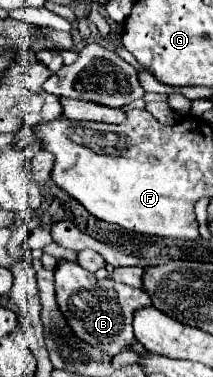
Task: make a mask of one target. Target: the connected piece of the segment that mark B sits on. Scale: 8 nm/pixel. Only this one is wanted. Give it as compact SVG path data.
M58 261L54 269L56 279L56 299L60 305L60 311L68 319L68 325L72 331L86 343L94 347L102 347L108 355L118 355L128 345L136 343L134 331L132 331L132 317L138 307L150 307L150 297L144 289L136 289L130 285L122 285L106 279L96 279L94 273L82 269L78 263L72 261Z

